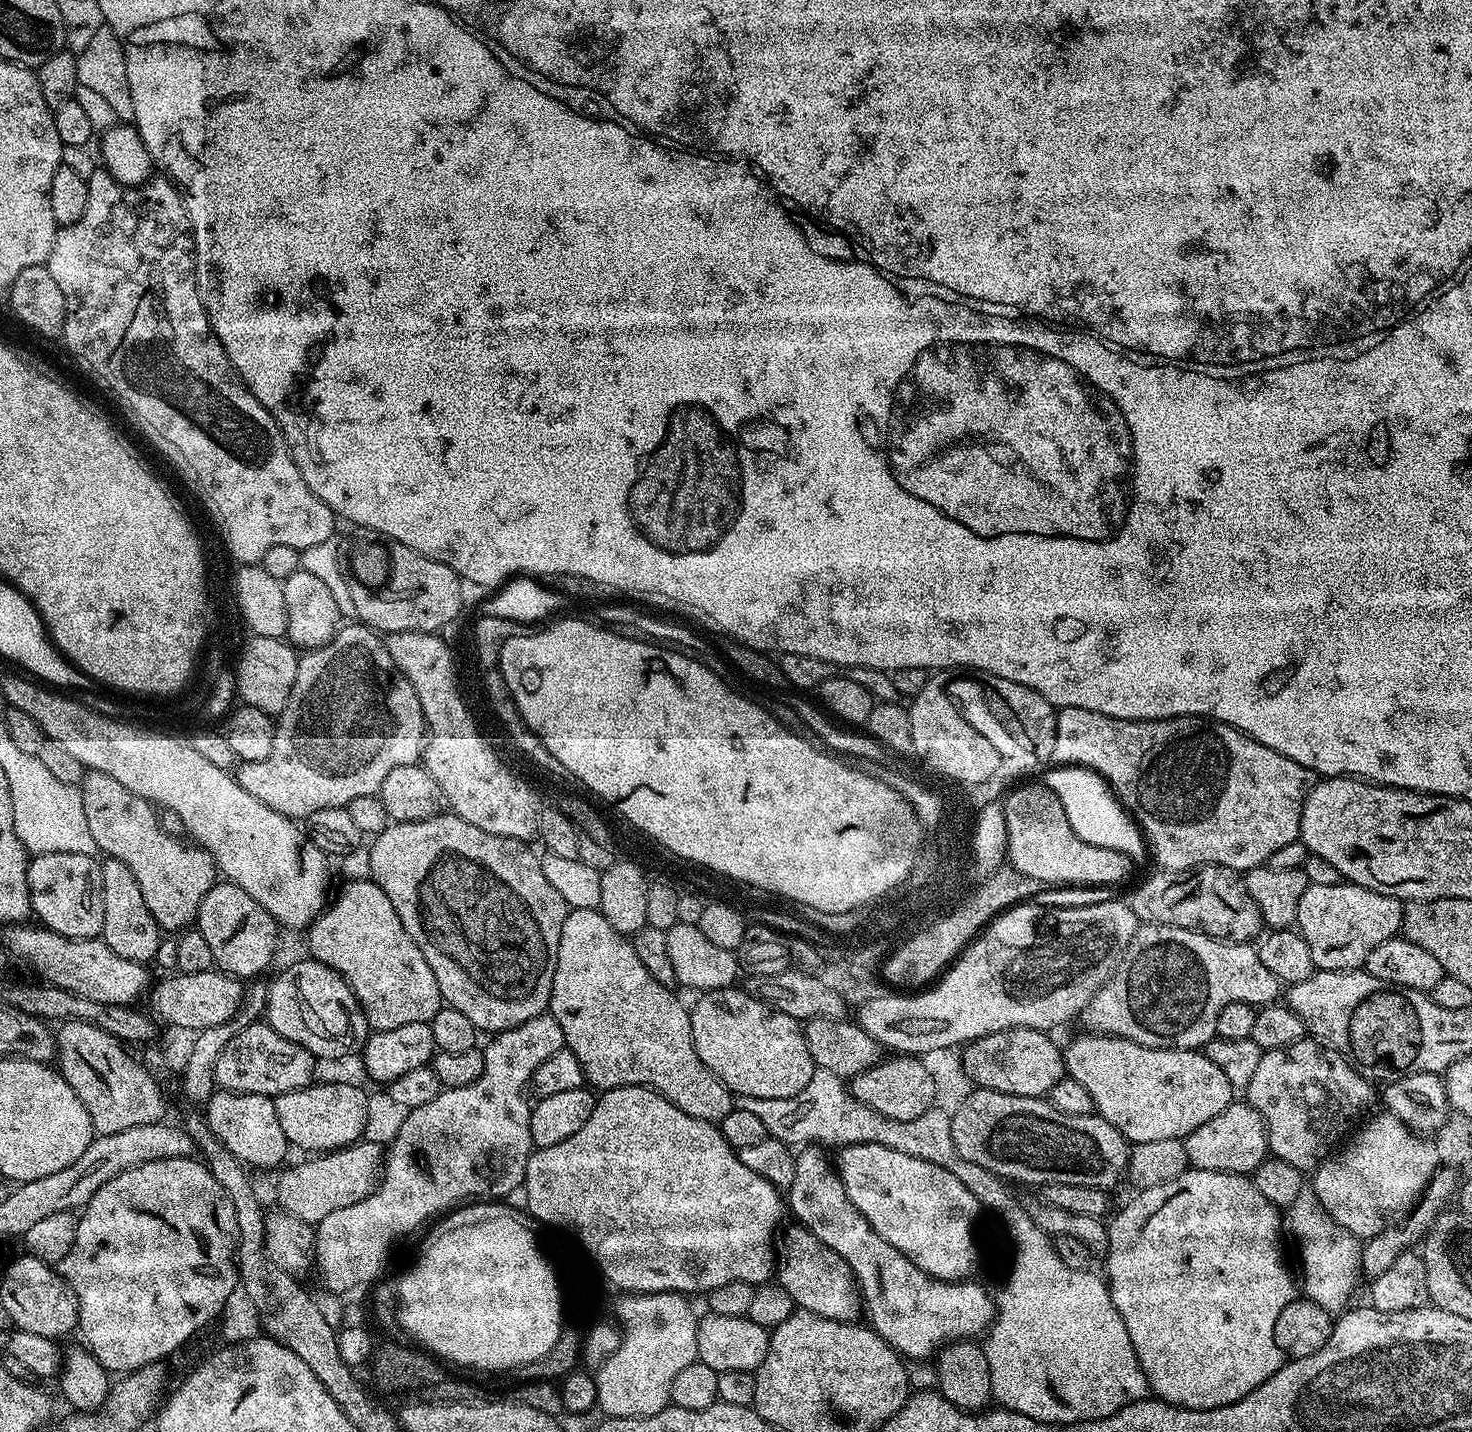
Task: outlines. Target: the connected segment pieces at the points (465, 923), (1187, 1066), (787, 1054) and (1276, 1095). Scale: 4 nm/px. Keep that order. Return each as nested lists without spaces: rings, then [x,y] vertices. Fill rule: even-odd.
[[[441,814],[434,818],[426,818],[422,822],[389,823],[386,831],[380,832],[371,841],[372,849],[368,852],[368,868],[371,879],[390,898],[390,906],[398,910],[398,918],[402,918],[402,926],[406,926],[406,934],[414,938],[418,950],[422,950],[422,958],[434,970],[434,978],[438,982],[441,1001],[447,1007],[466,1014],[470,1022],[481,1032],[495,1034],[505,1032],[514,1026],[522,1026],[522,1022],[530,1022],[530,1018],[543,1016],[548,1012],[548,1003],[552,997],[554,986],[554,966],[558,962],[558,938],[562,938],[562,922],[566,922],[569,914],[568,903],[550,886],[546,874],[542,874],[540,856],[528,849],[529,845],[518,838],[506,838],[502,834],[486,834],[486,830],[478,830],[478,826],[466,822],[455,814]]]
[[[1083,1035],[1063,1049],[1067,1075],[1090,1090],[1098,1115],[1133,1145],[1162,1138],[1183,1140],[1233,1103],[1232,1083],[1203,1051],[1147,1048],[1117,1036]]]
[[[740,986],[713,988],[697,997],[696,1005],[690,1008],[694,1050],[698,1050],[698,1058],[702,1058],[704,1065],[728,1087],[729,1092],[750,1098],[794,1098],[798,1090],[806,1090],[817,1067],[810,1058],[810,1050],[806,1050],[801,1021],[755,1000]]]
[[[1301,1038],[1283,1048],[1270,1049],[1261,1055],[1258,1070],[1254,1070],[1254,1078],[1250,1078],[1247,1086],[1246,1100],[1264,1119],[1271,1155],[1282,1162],[1290,1162],[1290,1166],[1308,1174],[1333,1155],[1337,1145],[1353,1131],[1352,1123],[1375,1100],[1377,1103],[1378,1092],[1372,1088],[1375,1088],[1373,1081],[1367,1080],[1359,1068],[1341,1052],[1319,1039]]]

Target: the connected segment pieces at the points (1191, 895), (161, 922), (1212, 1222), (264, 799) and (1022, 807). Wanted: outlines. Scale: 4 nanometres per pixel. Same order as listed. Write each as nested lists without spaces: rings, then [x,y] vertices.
[[[1204,864],[1191,872],[1160,874],[1152,885],[1142,885],[1130,897],[1130,903],[1141,921],[1190,928],[1213,936],[1215,940],[1227,940],[1230,944],[1255,941],[1261,935],[1260,927],[1266,924],[1245,877],[1235,868],[1221,864]]]
[[[85,771],[80,793],[82,806],[86,806],[86,823],[90,826],[90,835],[94,837],[97,849],[101,853],[105,852],[105,857],[122,862],[122,866],[126,866],[126,870],[134,874],[142,890],[142,898],[146,901],[146,910],[150,910],[157,926],[168,934],[187,929],[196,919],[196,911],[200,908],[202,898],[206,898],[213,884],[217,883],[218,869],[212,863],[212,855],[199,846],[184,848],[183,842],[176,840],[180,838],[165,830],[157,809],[147,800],[126,790],[126,786],[122,786],[122,782],[117,782],[115,778],[110,778],[110,774]]]
[[[1189,1167],[1187,1172],[1178,1174],[1170,1182],[1162,1182],[1162,1186],[1145,1188],[1135,1193],[1137,1196],[1117,1214],[1111,1217],[1108,1224],[1108,1276],[1106,1283],[1108,1293],[1122,1314],[1122,1322],[1126,1322],[1126,1330],[1130,1333],[1130,1342],[1134,1342],[1134,1354],[1138,1354],[1138,1362],[1142,1366],[1142,1374],[1146,1374],[1146,1382],[1151,1395],[1158,1400],[1173,1404],[1176,1408],[1189,1410],[1210,1410],[1230,1406],[1250,1390],[1262,1386],[1286,1362],[1284,1351],[1274,1342],[1274,1322],[1278,1322],[1278,1314],[1291,1300],[1297,1299],[1298,1280],[1292,1277],[1288,1264],[1284,1261],[1284,1248],[1280,1245],[1280,1228],[1282,1232],[1282,1216],[1277,1205],[1262,1198],[1262,1190],[1247,1175],[1238,1172],[1219,1172],[1218,1170],[1202,1170]]]
[[[348,622],[330,643],[305,651],[297,659],[290,698],[274,724],[272,753],[265,760],[241,763],[234,775],[246,794],[254,794],[270,810],[278,810],[283,816],[307,818],[314,810],[343,808],[361,794],[377,795],[394,766],[410,766],[421,759],[425,743],[418,694],[400,673],[394,658],[390,658],[387,643],[368,625]]]
[[[1043,782],[1028,784],[1025,788],[1012,788],[1005,799],[1005,820],[1008,828],[1012,828],[1013,864],[1020,864],[1020,873],[1031,876],[1044,876],[1044,880],[1052,880],[1057,886],[1063,884],[1120,884],[1134,869],[1132,858],[1118,850],[1103,849],[1102,846],[1090,845],[1074,832],[1070,818],[1066,816],[1062,802]]]

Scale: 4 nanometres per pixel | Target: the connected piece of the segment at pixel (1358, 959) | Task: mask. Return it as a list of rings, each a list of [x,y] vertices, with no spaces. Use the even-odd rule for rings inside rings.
[[[1351,882],[1313,884],[1298,902],[1295,927],[1310,946],[1310,958],[1321,972],[1360,970],[1376,949],[1393,939],[1404,923],[1404,904],[1394,896],[1378,894]]]

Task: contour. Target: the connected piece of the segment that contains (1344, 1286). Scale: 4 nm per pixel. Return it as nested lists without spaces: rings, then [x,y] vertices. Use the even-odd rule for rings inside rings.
[[[1305,1186],[1304,1189],[1298,1194],[1298,1198],[1294,1198],[1294,1202],[1290,1202],[1286,1205],[1286,1228],[1292,1231],[1292,1236],[1296,1239],[1296,1244],[1300,1247],[1300,1264],[1304,1267],[1304,1280],[1302,1276],[1302,1292],[1307,1299],[1313,1300],[1314,1302],[1318,1302],[1318,1306],[1322,1306],[1322,1310],[1326,1310],[1327,1312],[1331,1312],[1333,1314],[1340,1314],[1345,1311],[1353,1303],[1352,1295],[1356,1292],[1356,1283],[1359,1280],[1362,1280],[1362,1273],[1360,1271],[1360,1267],[1362,1266],[1362,1250],[1364,1249],[1364,1245],[1362,1243],[1361,1237],[1356,1237],[1351,1227],[1347,1224],[1339,1224],[1338,1222],[1334,1222],[1334,1218],[1330,1218],[1330,1214],[1326,1214],[1326,1210],[1320,1203],[1318,1202],[1318,1194],[1315,1189],[1311,1186]]]

